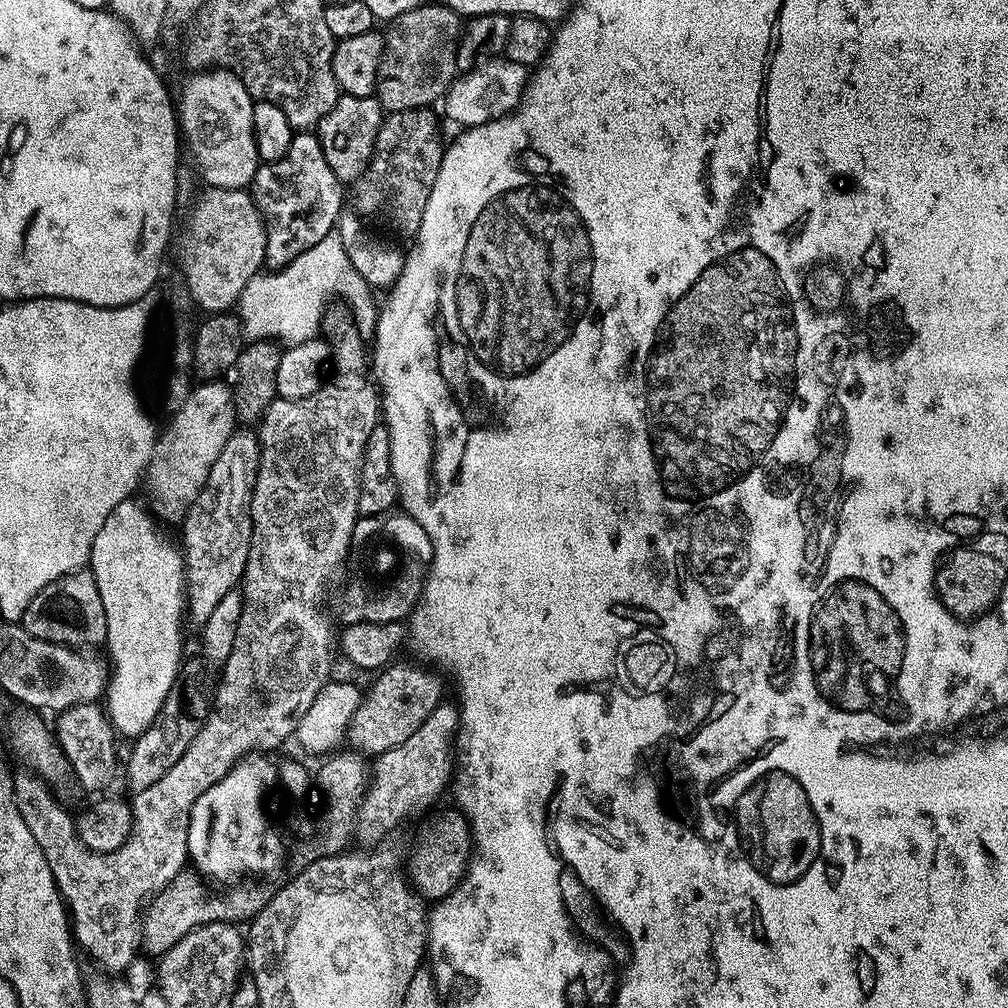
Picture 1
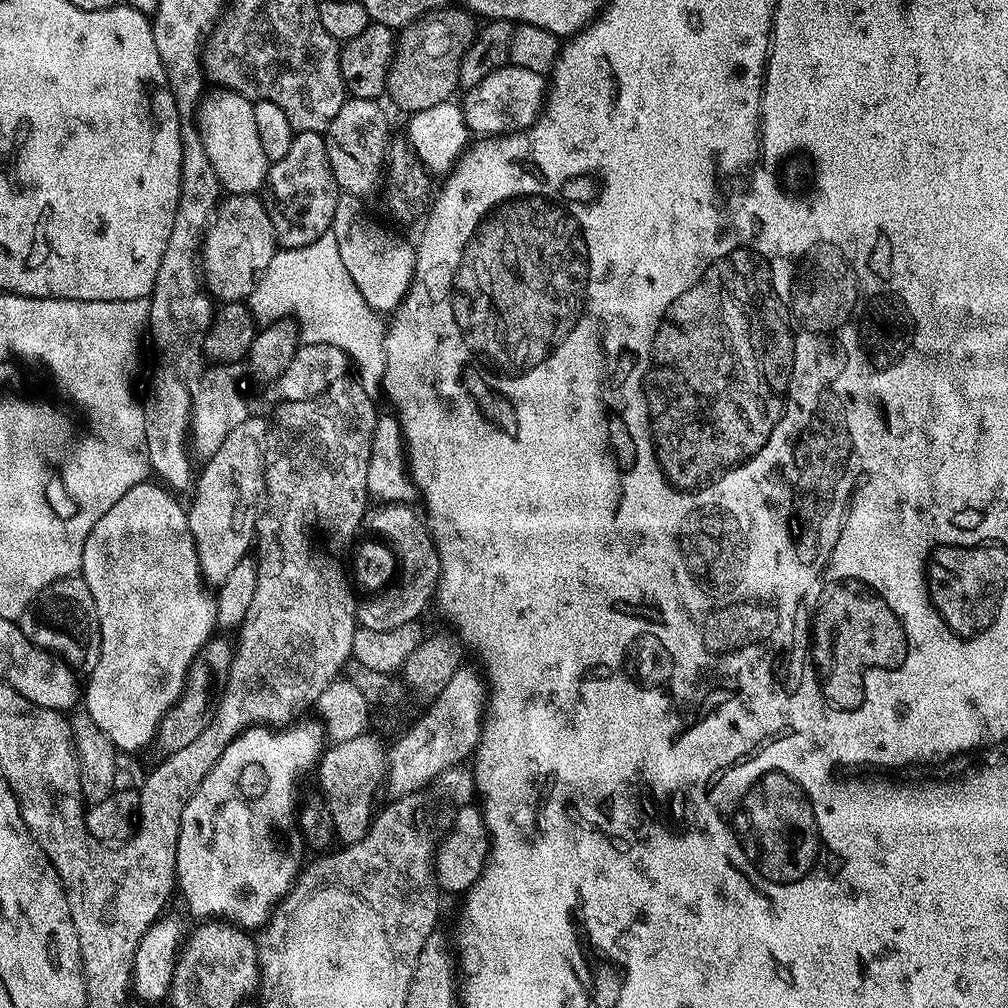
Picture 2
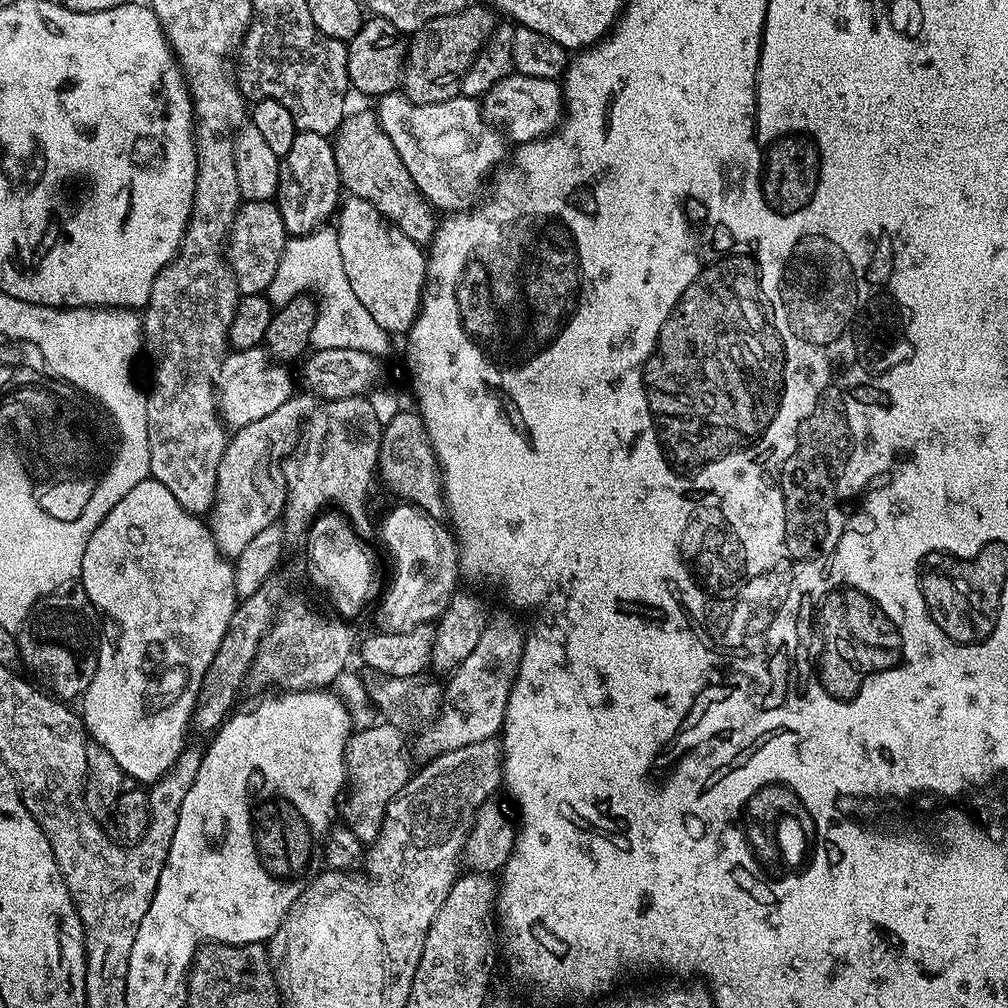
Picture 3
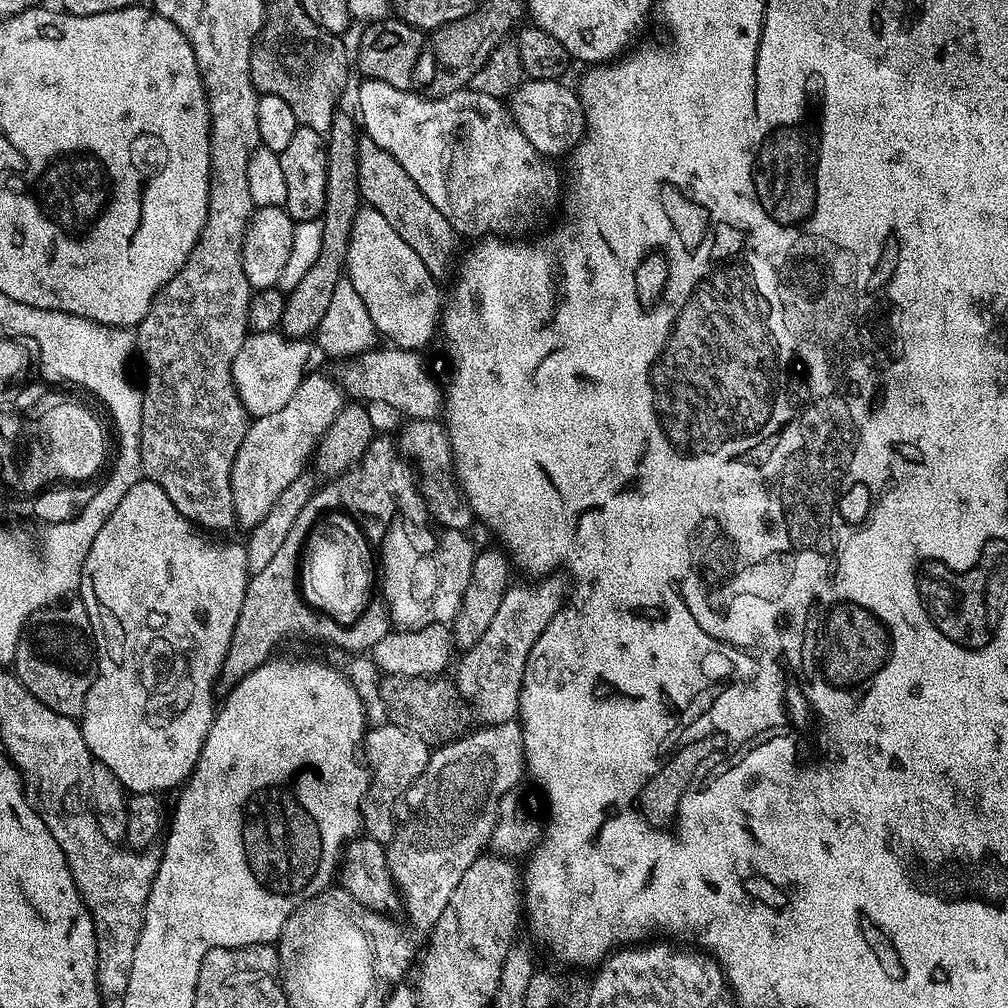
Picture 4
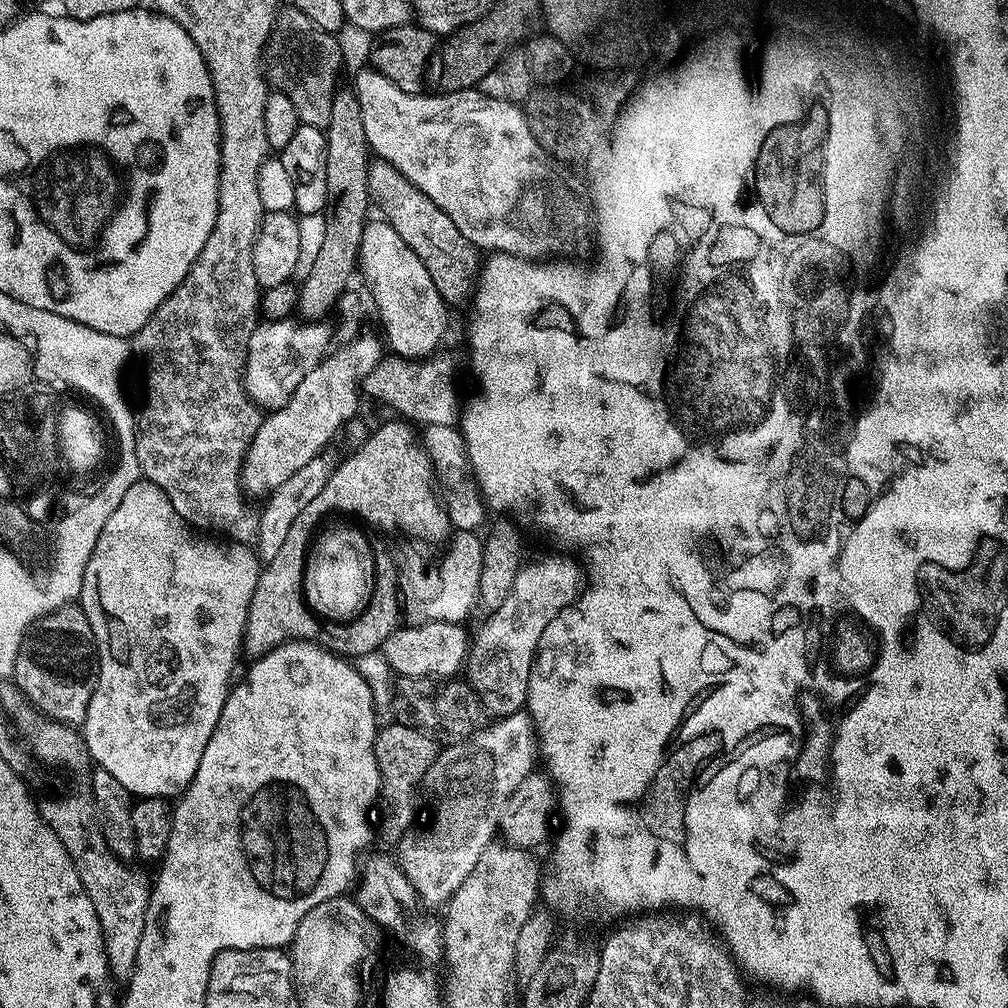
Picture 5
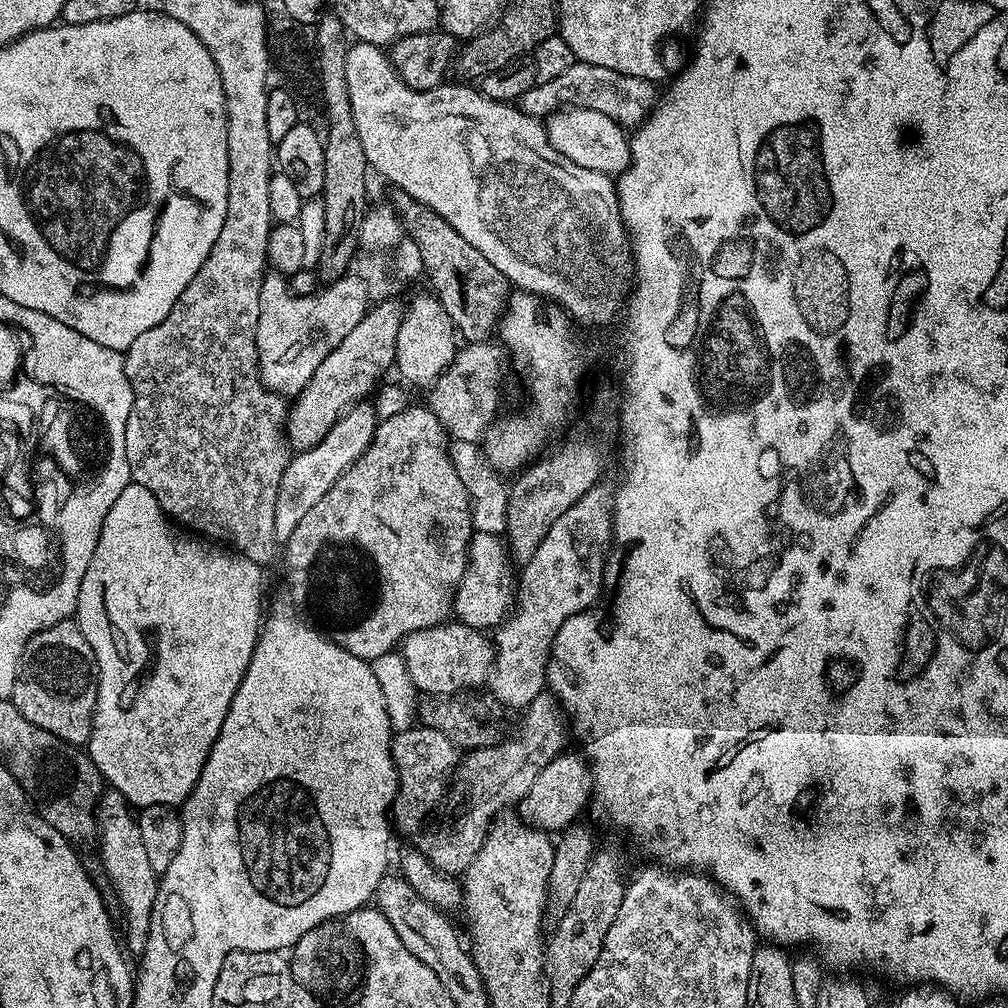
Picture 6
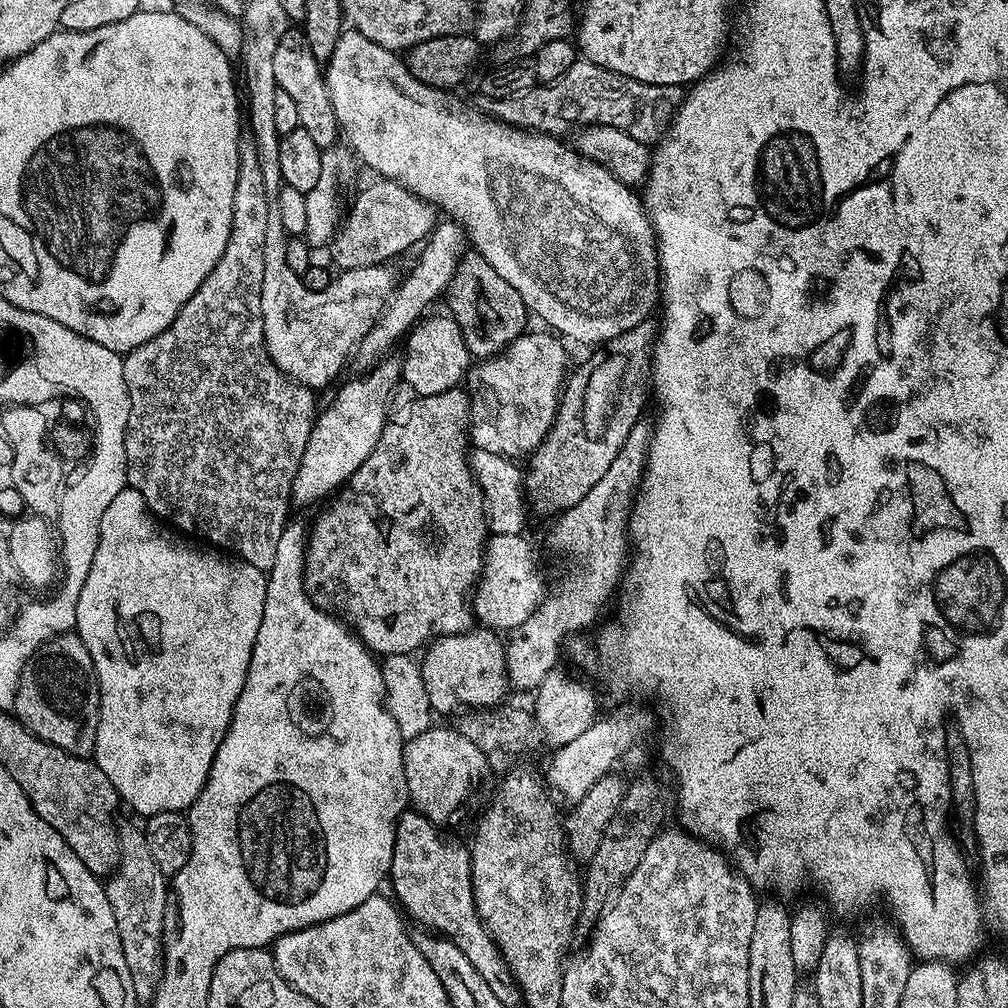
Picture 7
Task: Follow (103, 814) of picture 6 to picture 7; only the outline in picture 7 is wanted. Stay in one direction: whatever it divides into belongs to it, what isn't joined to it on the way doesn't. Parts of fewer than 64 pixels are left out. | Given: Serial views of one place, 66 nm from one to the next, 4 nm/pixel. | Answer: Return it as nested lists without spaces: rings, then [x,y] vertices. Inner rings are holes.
[[[121,823],[116,833],[120,861],[106,884],[110,910],[114,910],[114,922],[118,922],[118,942],[122,942],[122,954],[126,954],[136,1003],[148,1006],[156,996],[160,970],[164,967],[164,922],[170,912],[170,884],[150,855],[150,846],[146,846],[144,830],[139,823]]]

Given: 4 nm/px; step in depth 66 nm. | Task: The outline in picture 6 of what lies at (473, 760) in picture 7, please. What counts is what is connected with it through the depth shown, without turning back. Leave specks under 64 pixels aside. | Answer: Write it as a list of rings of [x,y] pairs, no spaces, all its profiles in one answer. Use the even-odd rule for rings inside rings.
[[[413,726],[404,732],[396,732],[392,737],[392,761],[396,767],[396,775],[400,777],[400,786],[396,793],[396,801],[390,809],[391,819],[404,832],[412,832],[420,824],[420,819],[435,806],[443,801],[446,789],[450,784],[450,777],[458,763],[458,748],[444,733],[436,729],[423,726]]]

